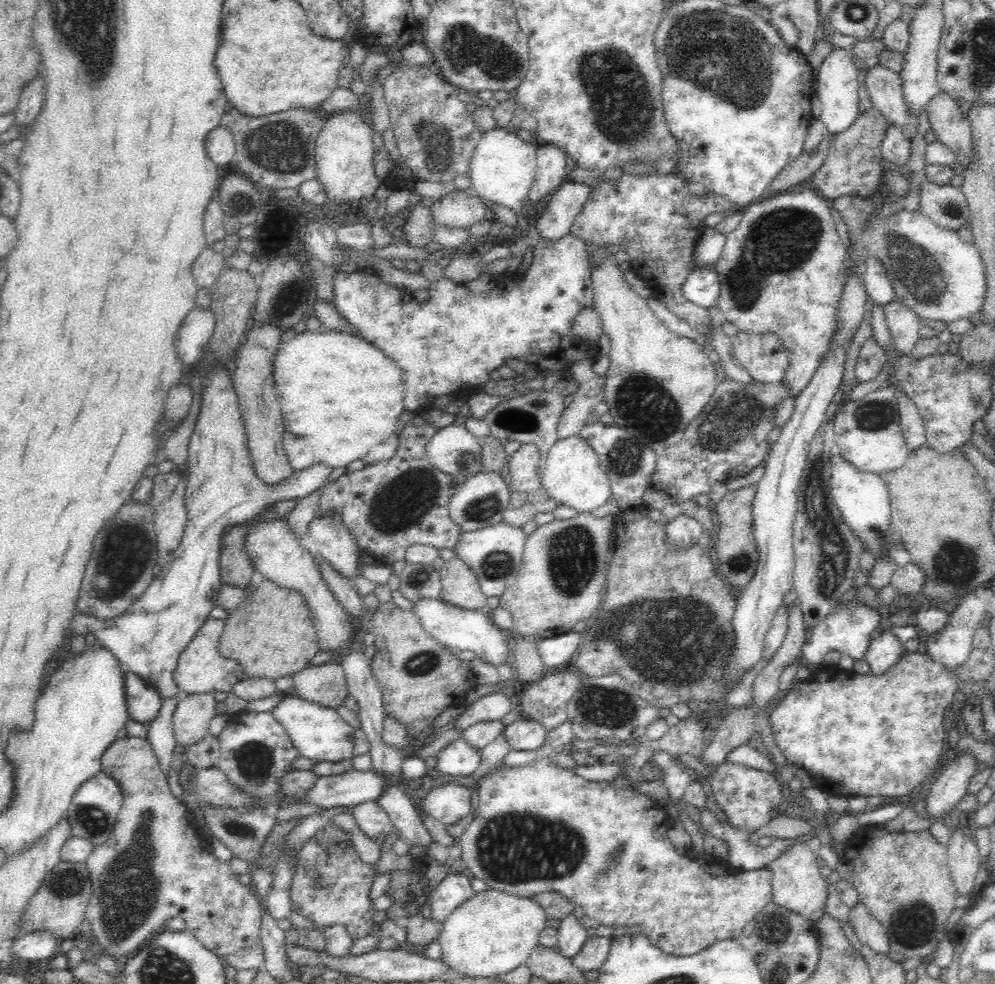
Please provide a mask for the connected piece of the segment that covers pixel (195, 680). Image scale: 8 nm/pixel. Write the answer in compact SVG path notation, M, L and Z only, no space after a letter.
M208 617L194 634L194 638L180 654L173 679L179 690L188 694L202 694L214 692L230 692L233 681L238 678L240 671L238 661L224 658L219 654L218 646L222 636L225 621Z

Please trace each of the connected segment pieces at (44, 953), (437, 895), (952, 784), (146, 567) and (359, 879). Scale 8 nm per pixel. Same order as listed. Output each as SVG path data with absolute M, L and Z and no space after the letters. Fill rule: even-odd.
M35 931L22 935L13 942L13 952L25 961L49 959L58 952L60 940L47 931Z
M458 868L446 876L431 896L431 919L444 923L450 914L466 900L474 897L470 878L463 876Z
M965 752L957 755L955 761L946 770L941 772L940 777L931 784L926 792L924 812L930 824L939 822L951 808L962 800L967 793L970 778L977 773L974 755Z
M128 501L114 518L100 529L93 542L92 556L87 564L79 599L78 612L101 621L124 614L155 579L157 542L153 506Z
M314 836L308 838L304 846L298 850L296 856L296 869L294 869L294 878L292 878L292 890L290 890L290 901L292 901L292 912L302 915L311 920L321 929L326 926L344 925L349 933L349 937L362 938L370 935L374 923L372 917L376 914L374 903L369 898L373 881L375 880L375 870L372 865L364 864L360 860L358 852L353 845L348 845L346 851L342 854L329 854L325 850L327 846L321 846L318 839Z

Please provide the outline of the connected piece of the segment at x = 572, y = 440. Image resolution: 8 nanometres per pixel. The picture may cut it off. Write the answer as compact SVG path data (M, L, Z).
M580 434L559 439L550 448L540 477L542 486L557 500L558 505L570 507L578 513L592 513L610 498L611 484L606 469L596 452L580 437Z

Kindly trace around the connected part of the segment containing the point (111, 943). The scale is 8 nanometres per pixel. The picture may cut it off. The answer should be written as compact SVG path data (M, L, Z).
M119 735L118 738L104 750L104 754L100 756L100 762L102 771L104 771L108 777L116 780L120 785L123 802L117 816L116 824L113 828L114 832L104 844L96 846L92 854L90 854L85 861L88 871L90 871L90 881L92 881L93 885L92 898L90 898L90 903L88 903L87 906L88 910L86 910L85 922L88 923L90 929L92 929L92 938L95 946L110 956L116 956L120 959L130 958L134 956L148 940L151 940L162 932L166 920L179 917L181 920L184 920L186 931L193 933L193 936L202 943L202 946L205 946L208 950L214 952L214 954L221 958L229 954L234 954L240 949L253 947L254 945L260 945L260 947L262 947L260 938L261 911L256 898L252 896L247 886L242 886L242 884L240 884L239 876L230 869L228 862L219 862L213 856L213 852L210 850L209 845L204 846L204 838L200 838L198 830L196 830L196 828L190 824L190 820L186 818L186 807L184 807L182 803L179 803L178 799L172 795L168 780L164 777L164 773L162 773L162 769L160 769L159 760L156 758L154 749L147 739Z

